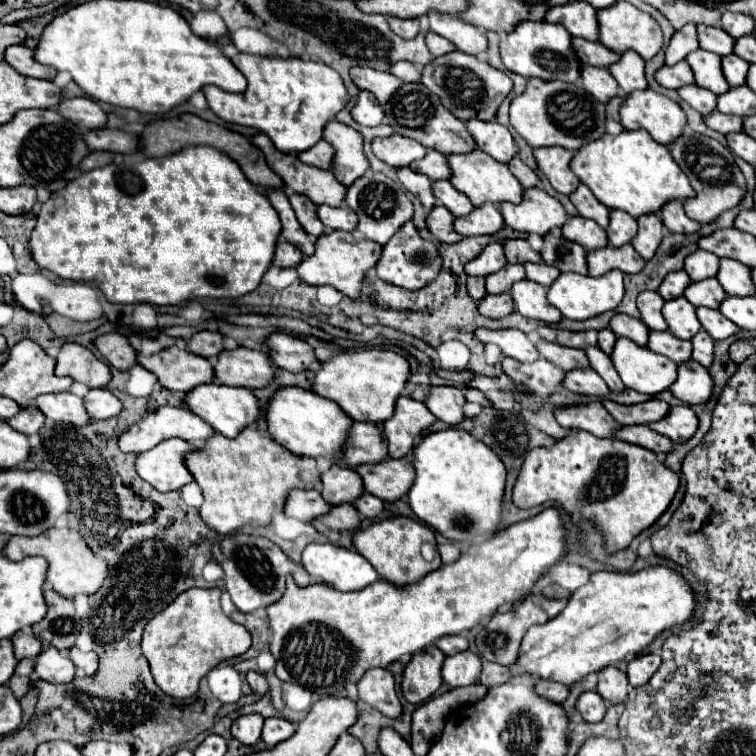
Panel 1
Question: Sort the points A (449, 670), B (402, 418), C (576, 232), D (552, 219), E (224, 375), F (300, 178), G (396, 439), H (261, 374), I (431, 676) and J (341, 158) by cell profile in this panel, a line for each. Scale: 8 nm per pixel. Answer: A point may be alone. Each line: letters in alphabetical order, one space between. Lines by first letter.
A
B G
C
D
E H
F
I
J

